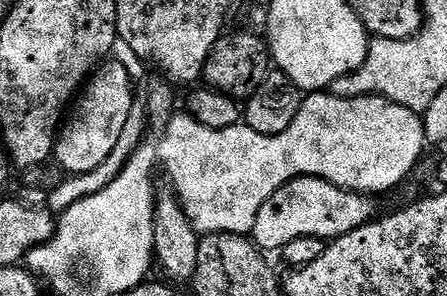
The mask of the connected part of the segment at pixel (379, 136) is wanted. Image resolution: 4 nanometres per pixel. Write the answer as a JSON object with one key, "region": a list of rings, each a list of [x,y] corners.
{"region":[[[311,93],[304,98],[301,109],[297,113],[297,117],[293,117],[293,125],[289,125],[289,129],[285,129],[285,133],[280,135],[262,135],[261,133],[253,133],[253,129],[249,129],[245,125],[230,127],[229,129],[209,129],[205,125],[201,125],[190,113],[175,113],[166,120],[167,128],[163,131],[163,136],[159,139],[159,163],[167,170],[167,175],[171,178],[171,183],[175,186],[174,194],[179,200],[180,206],[183,207],[187,214],[188,220],[195,227],[197,232],[203,235],[246,235],[250,236],[255,229],[257,221],[257,213],[261,213],[261,205],[265,205],[265,201],[269,201],[269,197],[273,197],[273,193],[277,193],[277,189],[281,189],[281,185],[285,185],[294,179],[300,179],[302,175],[309,177],[317,177],[329,181],[338,187],[344,187],[347,191],[357,191],[360,193],[376,193],[375,191],[391,191],[415,166],[419,163],[419,158],[423,155],[423,146],[428,146],[429,140],[425,129],[423,128],[423,120],[418,114],[409,109],[405,109],[405,105],[397,105],[393,101],[384,99],[382,95],[362,95],[361,97],[353,97],[346,99],[345,97],[337,97],[330,93]]]}

